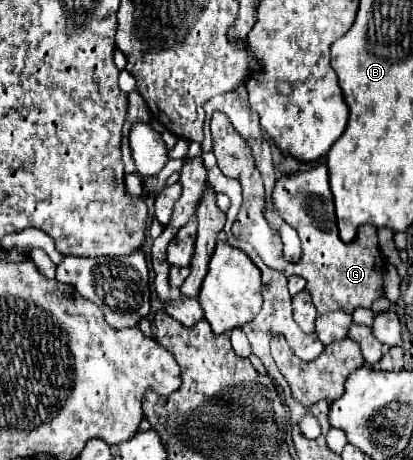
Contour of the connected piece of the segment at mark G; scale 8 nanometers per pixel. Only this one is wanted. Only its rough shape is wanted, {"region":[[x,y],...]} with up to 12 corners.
{"region":[[318,163],[276,181],[272,201],[298,231],[318,313],[384,297],[378,229],[340,241]]}

